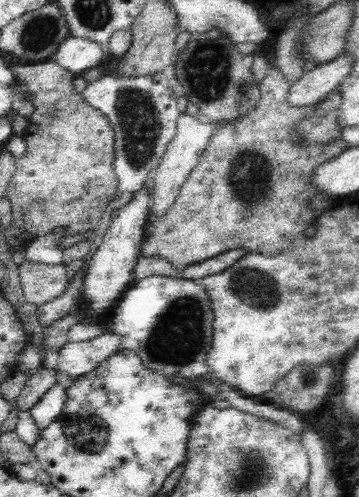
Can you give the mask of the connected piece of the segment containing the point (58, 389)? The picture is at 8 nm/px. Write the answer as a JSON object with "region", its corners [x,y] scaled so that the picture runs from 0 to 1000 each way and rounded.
{"region":[[[159,769],[128,785],[123,797],[114,797],[114,803],[81,825],[111,867],[167,843],[184,803],[187,783]]]}

